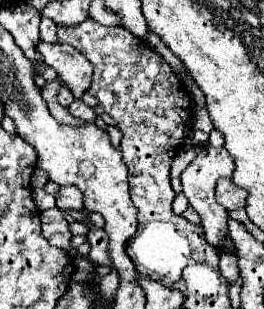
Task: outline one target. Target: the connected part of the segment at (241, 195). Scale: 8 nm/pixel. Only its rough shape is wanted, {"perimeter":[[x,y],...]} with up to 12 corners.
{"perimeter":[[231,178],[217,182],[217,202],[225,210],[245,208],[247,194]]}

